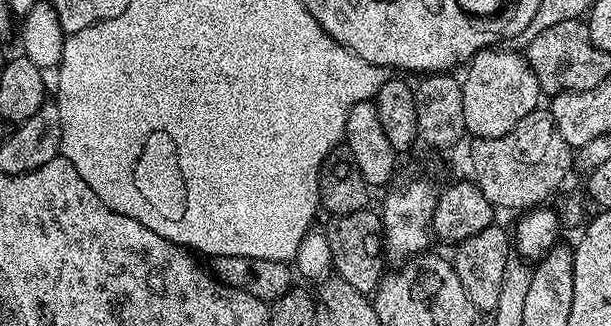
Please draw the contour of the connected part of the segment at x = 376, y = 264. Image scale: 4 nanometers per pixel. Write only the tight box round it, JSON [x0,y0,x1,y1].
[324,208,386,295]

